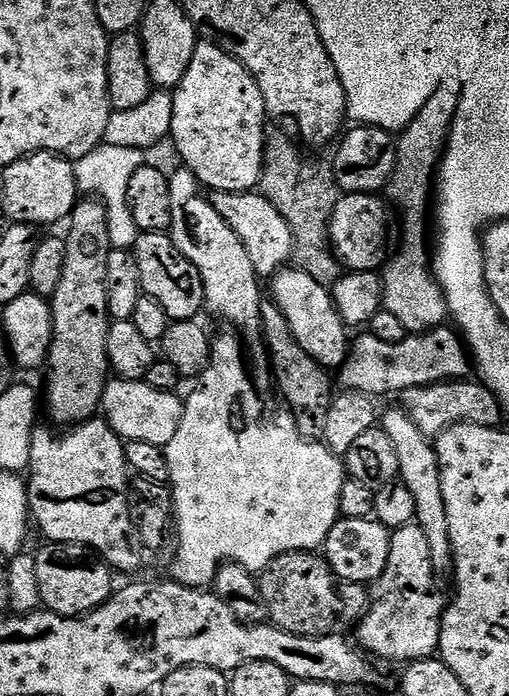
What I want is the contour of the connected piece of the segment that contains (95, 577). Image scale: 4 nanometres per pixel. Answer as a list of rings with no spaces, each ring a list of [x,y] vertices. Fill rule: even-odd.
[[[48,542],[45,545],[41,552],[35,553],[35,558],[40,603],[47,611],[59,616],[85,616],[95,608],[101,608],[112,598],[114,572],[103,560],[82,544]]]

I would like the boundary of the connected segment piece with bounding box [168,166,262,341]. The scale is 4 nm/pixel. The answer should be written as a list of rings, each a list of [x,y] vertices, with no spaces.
[[[180,166],[177,169],[176,173],[168,176],[172,215],[170,235],[174,246],[178,246],[178,250],[182,250],[182,254],[194,262],[194,270],[202,274],[205,309],[209,313],[212,311],[218,319],[225,320],[228,323],[225,325],[235,329],[245,341],[252,340],[255,336],[257,339],[261,335],[262,281],[256,275],[254,262],[250,262],[250,254],[246,254],[246,246],[242,246],[238,234],[226,226],[226,218],[214,210],[200,179],[186,167]]]

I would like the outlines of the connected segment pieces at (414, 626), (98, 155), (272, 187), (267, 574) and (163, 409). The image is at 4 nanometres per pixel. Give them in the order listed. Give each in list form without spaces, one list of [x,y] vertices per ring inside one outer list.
[[[415,522],[395,529],[386,570],[371,585],[368,612],[358,625],[359,647],[381,661],[411,662],[435,657],[446,607],[445,593],[440,593],[436,580],[438,574],[430,562],[426,534]]]
[[[106,143],[75,161],[76,186],[81,193],[91,194],[100,200],[108,211],[108,229],[113,248],[131,249],[135,245],[138,229],[134,222],[134,214],[130,214],[130,206],[126,198],[126,190],[130,186],[130,178],[139,168],[145,167],[145,153],[125,146],[112,146]]]
[[[276,132],[273,136],[271,133],[264,142],[264,173],[258,188],[290,226],[295,263],[303,272],[310,274],[314,282],[331,289],[342,275],[342,267],[329,243],[332,211],[342,193],[329,165],[319,164],[316,160],[304,160],[303,154],[286,133]]]
[[[316,552],[282,554],[259,573],[258,583],[266,602],[268,620],[277,628],[299,636],[326,636],[333,631],[340,611],[338,581],[323,555]]]
[[[112,378],[104,385],[104,399],[102,401],[102,416],[107,420],[108,425],[113,428],[116,435],[121,440],[127,442],[150,442],[150,446],[158,446],[163,448],[170,442],[170,438],[174,438],[174,433],[178,430],[178,422],[182,422],[182,414],[184,413],[184,400],[176,397],[175,391],[163,392],[154,386],[150,386],[144,380],[122,380]]]

